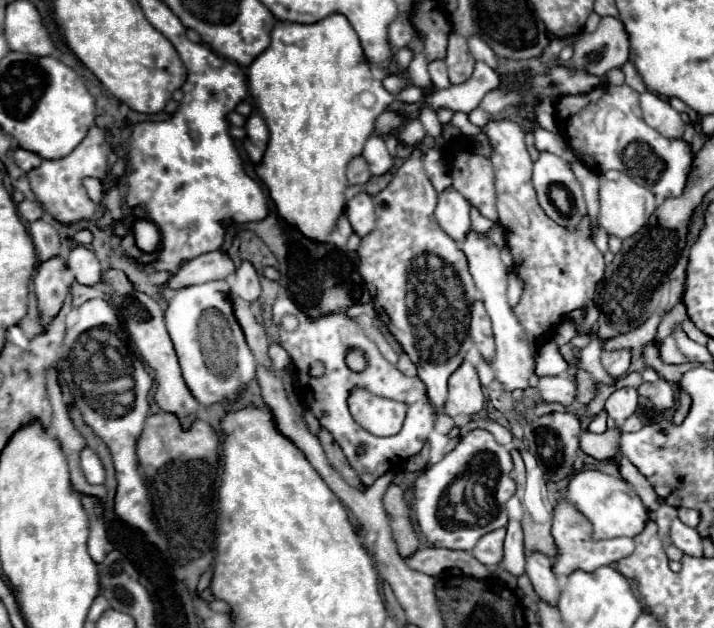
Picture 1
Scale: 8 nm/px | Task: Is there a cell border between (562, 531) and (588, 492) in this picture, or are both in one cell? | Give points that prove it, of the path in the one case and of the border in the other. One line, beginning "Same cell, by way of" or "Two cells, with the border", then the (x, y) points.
Two cells, with the border (565, 497), (574, 506), (577, 506), (577, 509), (585, 517), (589, 518), (593, 526), (594, 538), (598, 540), (617, 537), (634, 538)

